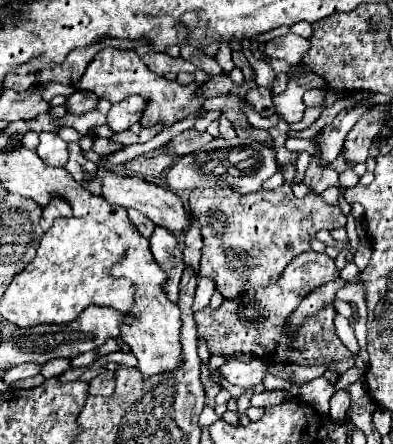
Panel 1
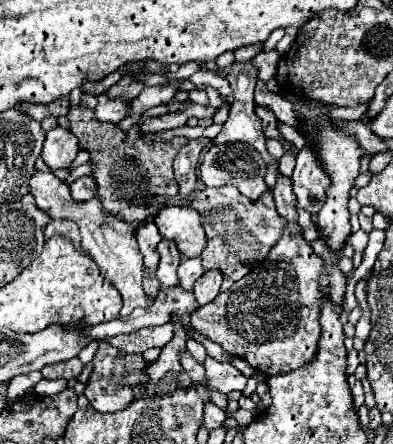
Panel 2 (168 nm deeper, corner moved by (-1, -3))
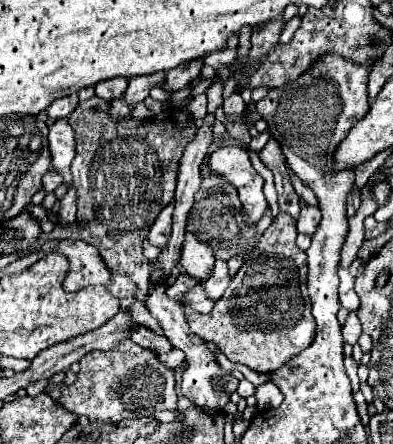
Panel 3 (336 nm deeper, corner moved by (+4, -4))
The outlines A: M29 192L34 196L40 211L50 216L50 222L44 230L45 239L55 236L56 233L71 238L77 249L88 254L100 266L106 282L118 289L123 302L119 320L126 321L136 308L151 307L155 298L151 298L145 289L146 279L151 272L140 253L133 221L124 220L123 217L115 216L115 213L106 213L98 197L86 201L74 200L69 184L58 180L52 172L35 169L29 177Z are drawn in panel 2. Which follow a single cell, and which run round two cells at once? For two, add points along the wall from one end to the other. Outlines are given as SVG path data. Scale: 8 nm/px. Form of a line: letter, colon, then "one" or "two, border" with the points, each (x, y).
A: two, border (50, 219), (70, 219), (78, 229), (81, 248)

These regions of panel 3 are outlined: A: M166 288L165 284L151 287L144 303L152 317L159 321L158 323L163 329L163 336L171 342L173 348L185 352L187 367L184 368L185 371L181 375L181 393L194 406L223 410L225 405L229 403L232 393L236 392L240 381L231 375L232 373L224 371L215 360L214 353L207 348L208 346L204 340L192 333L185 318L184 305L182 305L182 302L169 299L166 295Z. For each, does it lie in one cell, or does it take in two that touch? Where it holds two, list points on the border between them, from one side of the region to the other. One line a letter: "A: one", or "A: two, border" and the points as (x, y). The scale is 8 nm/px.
A: one

